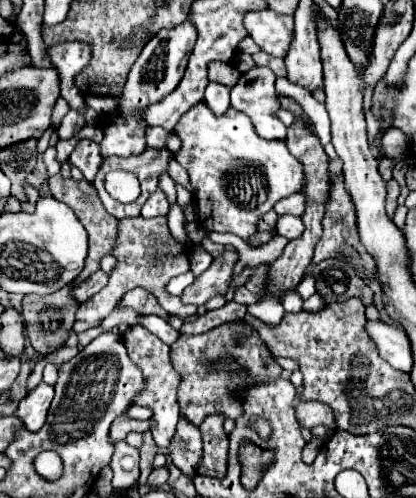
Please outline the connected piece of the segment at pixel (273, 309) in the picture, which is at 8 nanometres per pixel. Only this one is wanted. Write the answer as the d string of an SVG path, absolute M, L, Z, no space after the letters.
M265 297L265 301L259 301L257 305L249 305L247 307L249 315L253 315L255 319L259 319L261 323L275 327L281 323L285 311L283 305L277 305L277 301L273 301L273 297Z

